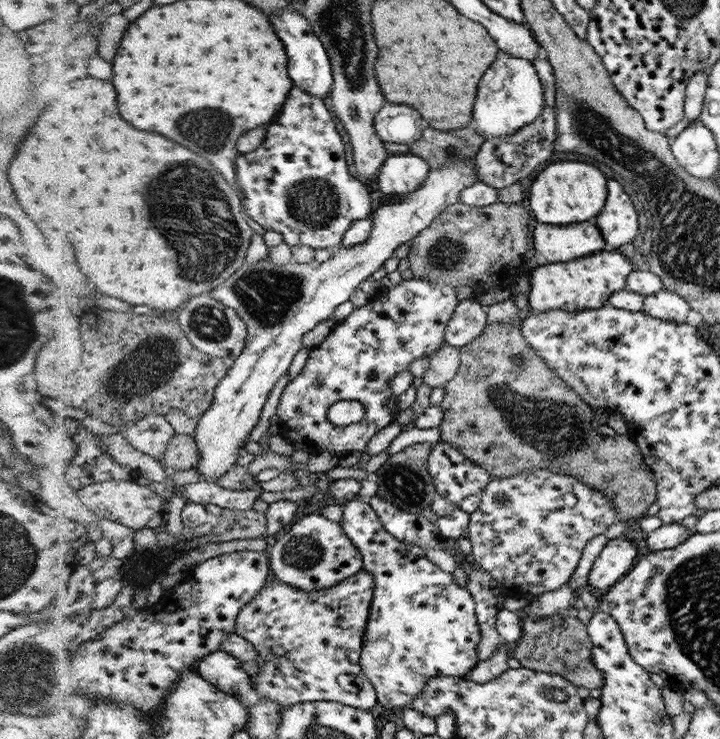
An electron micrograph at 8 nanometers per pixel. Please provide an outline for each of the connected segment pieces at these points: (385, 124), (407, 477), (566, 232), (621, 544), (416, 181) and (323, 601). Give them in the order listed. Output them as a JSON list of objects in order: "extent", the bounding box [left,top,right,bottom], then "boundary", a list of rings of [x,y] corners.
[{"extent":[374,104,428,144],"boundary":[[[388,104],[375,117],[374,128],[384,142],[410,144],[420,138],[428,122],[410,106]]]},{"extent":[373,443,437,514],"boundary":[[[414,443],[401,452],[391,454],[373,475],[378,484],[378,496],[392,502],[402,512],[410,514],[421,513],[430,507],[433,499],[437,497],[437,490],[428,472],[428,455],[432,448],[433,445],[430,443]]]},{"extent":[534,222,604,262],"boundary":[[[590,222],[570,226],[536,224],[534,246],[548,262],[568,262],[604,248],[604,238]]]},{"extent":[590,536,638,590],"boundary":[[[624,536],[611,539],[604,546],[602,553],[595,558],[594,569],[591,571],[590,584],[593,590],[606,590],[634,568],[638,548],[632,541]]]},{"extent":[377,152,428,205],"boundary":[[[411,152],[390,154],[379,170],[377,183],[390,205],[391,198],[419,190],[426,183],[428,171],[428,163],[418,155]]]},{"extent":[239,569,379,710],"boundary":[[[361,569],[354,577],[339,585],[304,591],[277,579],[270,582],[254,602],[250,602],[239,615],[239,632],[258,651],[257,662],[261,672],[253,677],[252,685],[265,698],[288,707],[310,701],[338,702],[346,706],[370,710],[379,704],[378,692],[365,678],[360,667],[360,652],[364,630],[370,617],[374,597],[374,578]]]}]

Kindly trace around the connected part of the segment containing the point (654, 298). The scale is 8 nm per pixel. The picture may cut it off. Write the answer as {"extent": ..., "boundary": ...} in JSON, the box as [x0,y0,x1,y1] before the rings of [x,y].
{"extent":[642,288,690,323],"boundary":[[[662,288],[644,297],[642,311],[654,318],[684,323],[690,312],[690,305],[680,295]]]}

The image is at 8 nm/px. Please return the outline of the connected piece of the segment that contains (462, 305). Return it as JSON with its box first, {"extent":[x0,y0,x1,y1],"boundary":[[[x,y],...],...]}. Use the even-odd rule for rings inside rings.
{"extent":[446,298,486,348],"boundary":[[[475,298],[459,302],[446,329],[448,345],[460,348],[472,343],[486,328],[486,309]]]}

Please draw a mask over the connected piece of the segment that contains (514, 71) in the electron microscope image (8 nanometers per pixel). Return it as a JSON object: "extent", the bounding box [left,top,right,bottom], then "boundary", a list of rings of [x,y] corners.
{"extent":[474,51,545,140],"boundary":[[[500,51],[496,66],[492,66],[492,70],[484,74],[484,82],[480,82],[480,98],[476,98],[474,128],[484,136],[484,140],[511,136],[540,117],[545,102],[543,84],[534,64],[530,60],[513,58],[510,54]]]}

